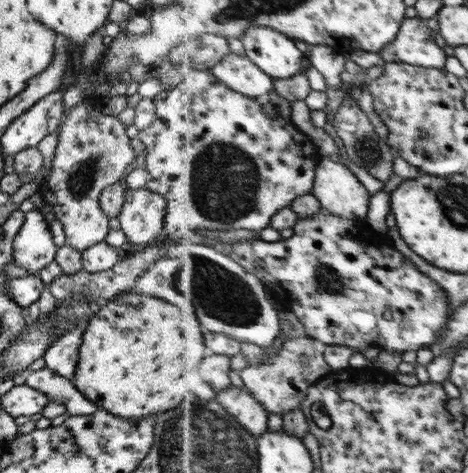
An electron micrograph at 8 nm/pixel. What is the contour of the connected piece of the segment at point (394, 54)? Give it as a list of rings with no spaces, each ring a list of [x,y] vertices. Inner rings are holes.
[[[408,18],[394,43],[386,47],[381,56],[385,63],[408,63],[425,68],[445,69],[447,52],[436,42],[427,19]]]

